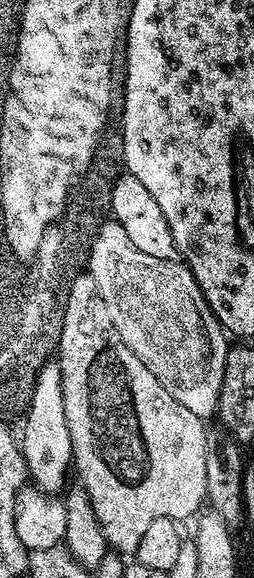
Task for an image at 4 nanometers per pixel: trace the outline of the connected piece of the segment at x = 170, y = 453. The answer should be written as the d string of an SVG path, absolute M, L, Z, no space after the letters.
M82 273L71 283L71 292L67 295L67 304L62 304L63 332L59 338L57 348L57 362L61 369L61 389L63 390L63 404L65 405L65 421L69 425L71 438L71 457L73 460L74 474L79 474L78 482L81 484L88 497L91 498L93 513L101 525L101 533L105 533L107 546L112 551L118 551L124 557L134 556L141 545L141 537L145 537L145 529L153 525L153 521L164 517L174 516L174 511L191 511L199 502L207 499L207 486L205 485L205 449L207 448L207 427L204 420L197 413L189 413L145 365L121 341L117 329L113 325L113 317L109 317L109 309L105 309L105 301L101 301L101 293L97 293L97 281L89 273Z

